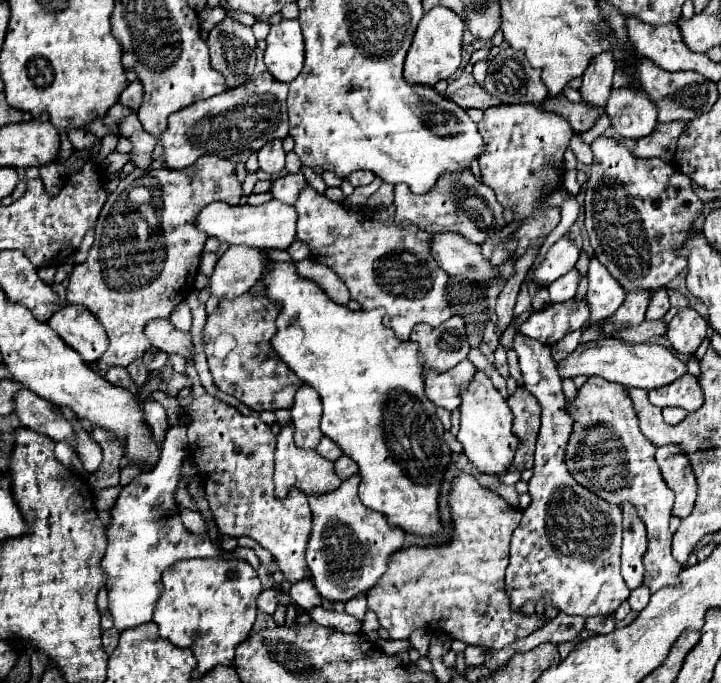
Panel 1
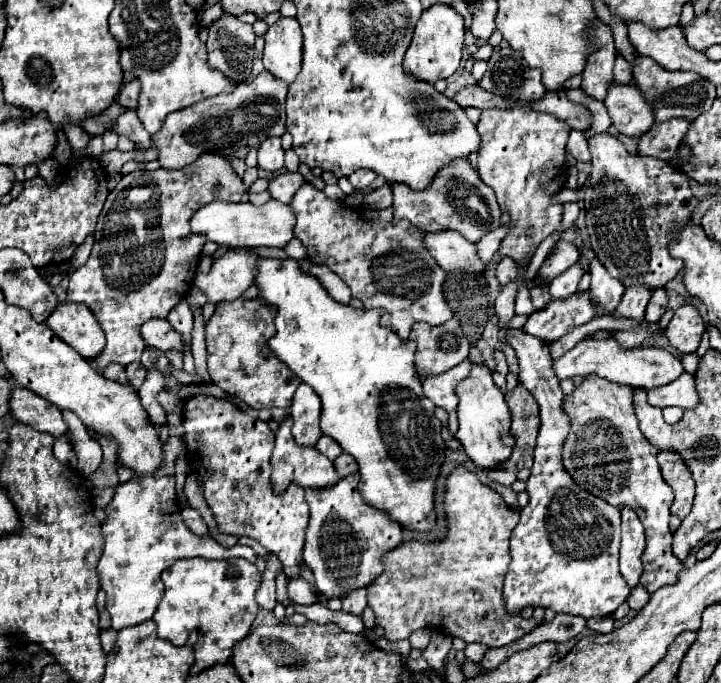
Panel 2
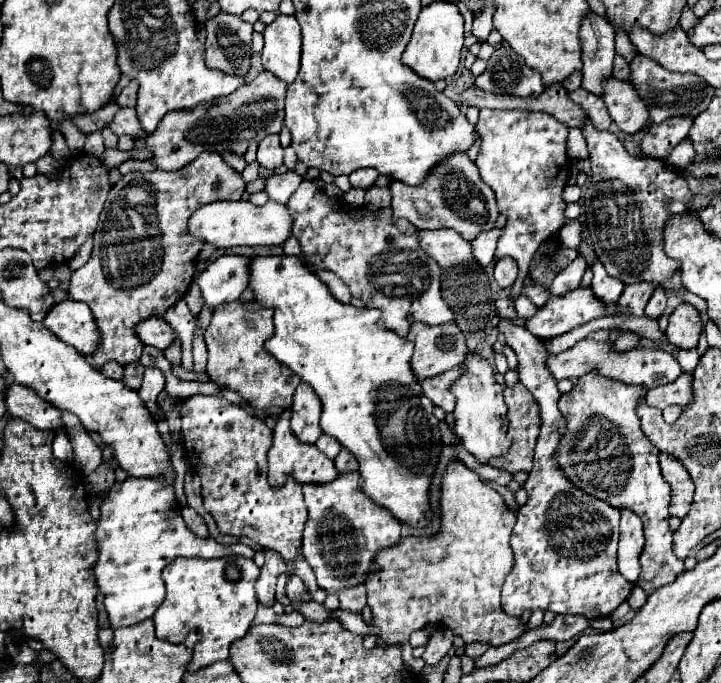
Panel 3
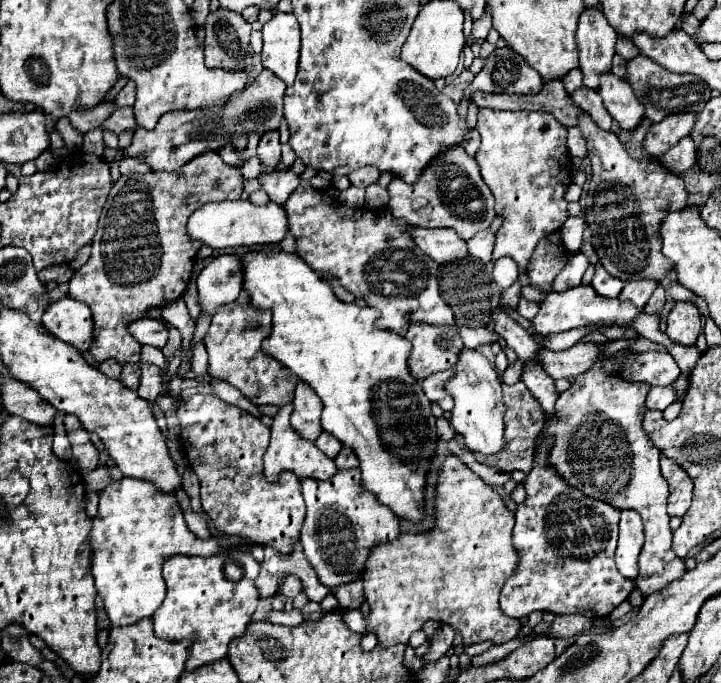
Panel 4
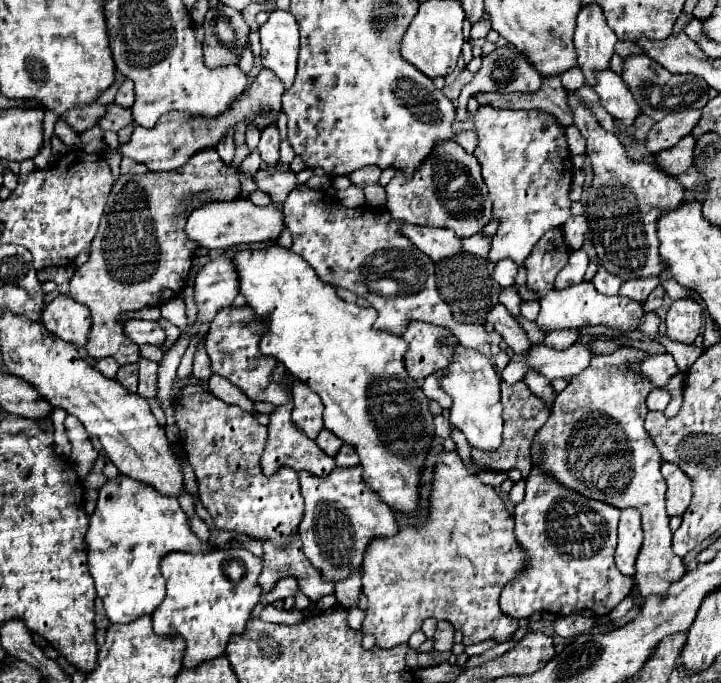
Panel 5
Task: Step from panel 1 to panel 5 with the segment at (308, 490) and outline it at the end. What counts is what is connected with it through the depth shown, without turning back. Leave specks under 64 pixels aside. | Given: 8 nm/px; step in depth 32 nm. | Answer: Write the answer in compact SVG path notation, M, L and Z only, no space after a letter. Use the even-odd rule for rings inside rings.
M278 406L276 412L270 414L270 424L268 424L268 444L266 450L262 454L262 470L266 476L272 476L272 472L276 472L276 468L292 468L296 472L310 472L312 476L328 476L328 472L332 472L336 468L334 458L326 456L318 444L310 438L304 438L300 434L300 430L292 424L290 420L290 412L292 406Z

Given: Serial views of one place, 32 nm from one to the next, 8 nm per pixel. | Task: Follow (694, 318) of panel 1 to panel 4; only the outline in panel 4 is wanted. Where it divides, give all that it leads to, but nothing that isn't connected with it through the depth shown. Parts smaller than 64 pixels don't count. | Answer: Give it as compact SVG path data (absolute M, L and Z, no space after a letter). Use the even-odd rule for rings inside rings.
M676 302L668 314L668 338L682 346L694 346L702 330L700 312L692 302Z

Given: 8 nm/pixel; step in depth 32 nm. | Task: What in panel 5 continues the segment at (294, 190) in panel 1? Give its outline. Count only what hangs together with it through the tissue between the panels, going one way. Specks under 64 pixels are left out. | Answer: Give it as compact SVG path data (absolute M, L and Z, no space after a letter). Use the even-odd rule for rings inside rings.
M258 170L258 174L254 176L258 190L266 192L272 202L284 202L288 198L288 194L298 186L296 174L290 170Z

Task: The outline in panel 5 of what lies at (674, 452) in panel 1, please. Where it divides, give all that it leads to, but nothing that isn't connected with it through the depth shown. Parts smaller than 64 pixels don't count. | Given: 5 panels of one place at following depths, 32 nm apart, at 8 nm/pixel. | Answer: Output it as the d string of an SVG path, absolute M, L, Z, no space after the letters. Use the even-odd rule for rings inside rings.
M662 460L662 476L668 482L668 494L666 494L668 516L682 516L690 506L692 482L676 464L666 460Z

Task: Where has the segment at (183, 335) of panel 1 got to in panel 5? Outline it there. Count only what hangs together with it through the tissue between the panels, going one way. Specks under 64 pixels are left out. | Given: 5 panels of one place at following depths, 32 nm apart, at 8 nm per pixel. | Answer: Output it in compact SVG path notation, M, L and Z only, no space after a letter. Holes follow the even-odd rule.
M128 320L124 324L124 330L126 330L126 336L130 336L136 344L162 346L166 340L166 332L160 328L160 324L150 320Z

